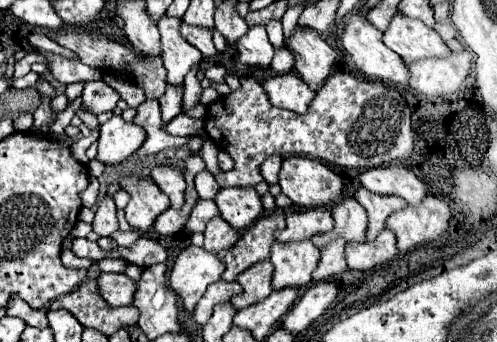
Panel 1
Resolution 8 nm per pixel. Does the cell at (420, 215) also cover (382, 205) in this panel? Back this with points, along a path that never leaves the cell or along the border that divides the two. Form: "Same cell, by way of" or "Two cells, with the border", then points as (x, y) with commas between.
Two cells, with the border (385, 229), (386, 220), (394, 212), (407, 208), (409, 205)

